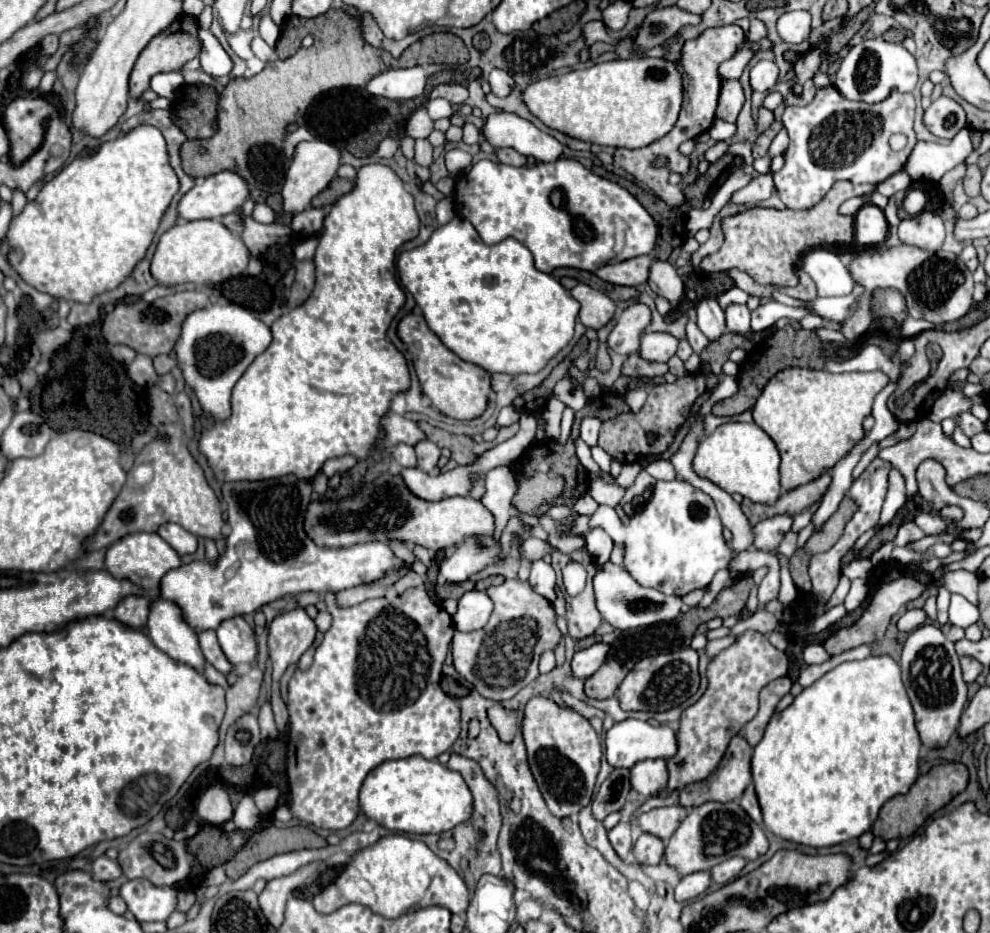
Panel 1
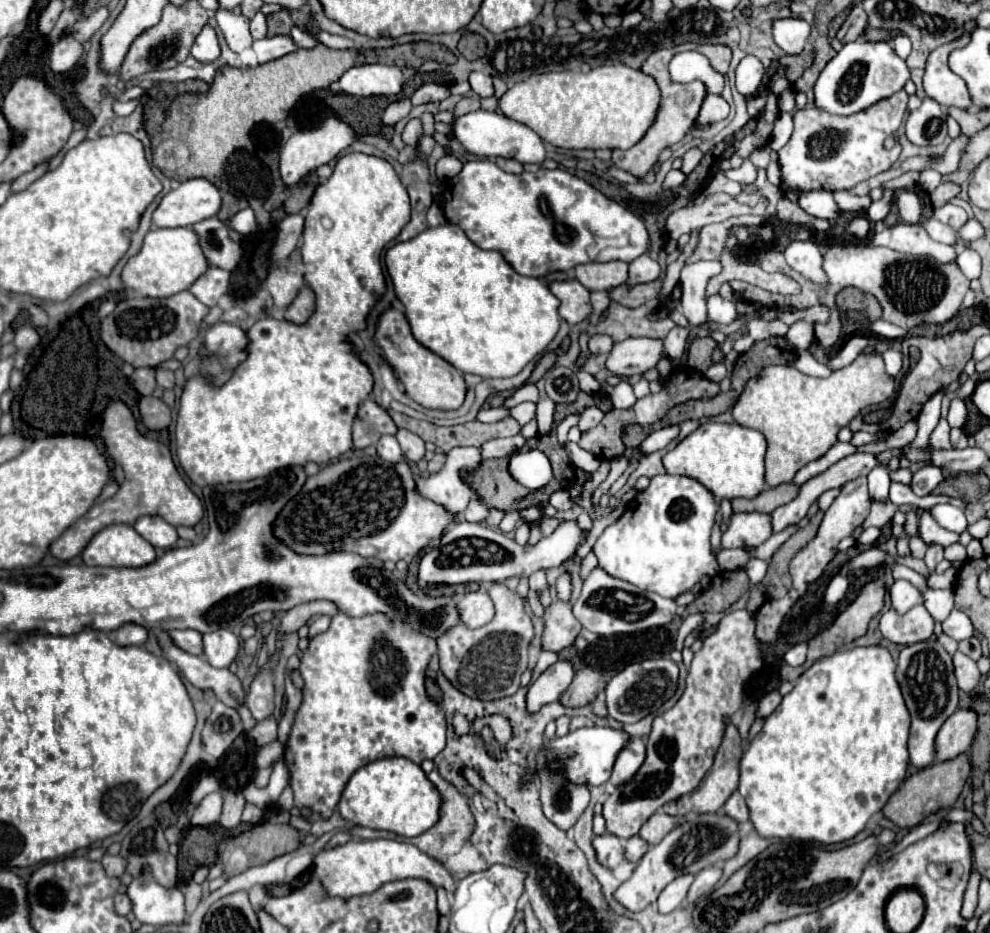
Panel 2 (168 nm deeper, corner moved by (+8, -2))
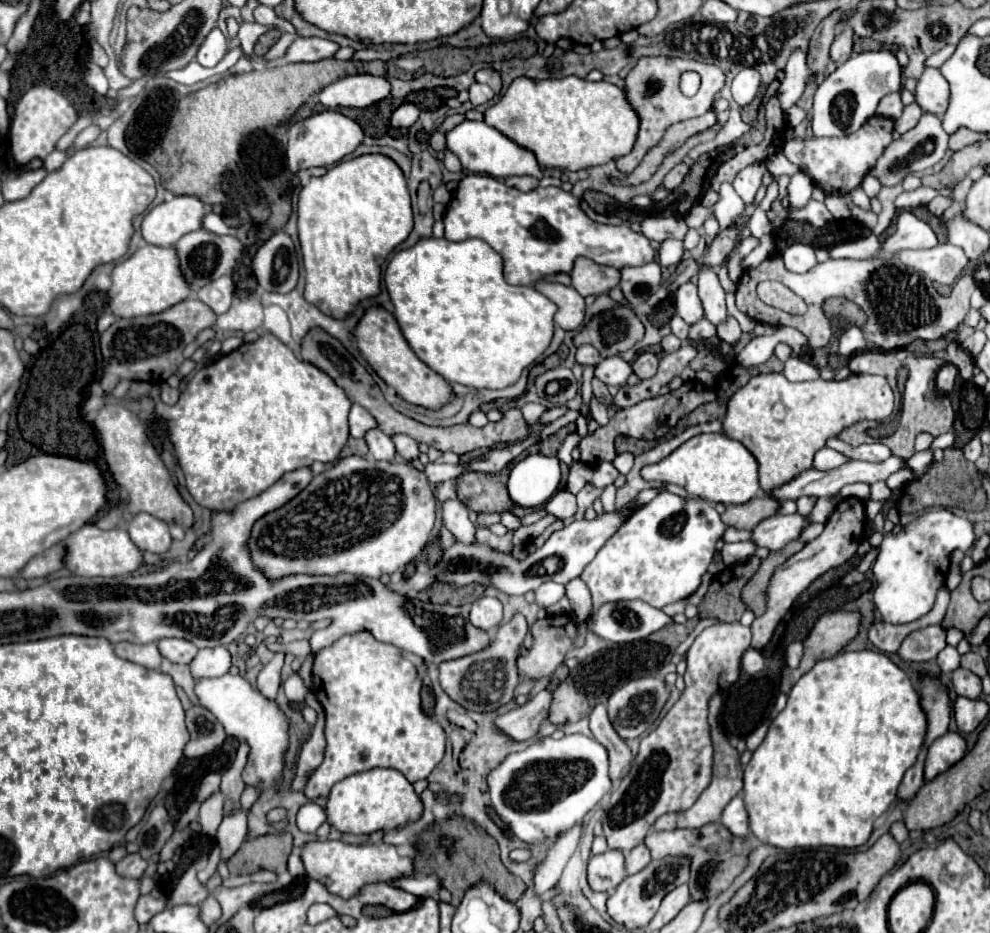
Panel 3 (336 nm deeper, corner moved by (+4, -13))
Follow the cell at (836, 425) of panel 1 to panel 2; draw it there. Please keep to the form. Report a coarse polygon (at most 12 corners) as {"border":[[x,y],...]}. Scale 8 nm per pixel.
{"border":[[881,355],[825,379],[769,365],[731,415],[791,483],[895,381]]}

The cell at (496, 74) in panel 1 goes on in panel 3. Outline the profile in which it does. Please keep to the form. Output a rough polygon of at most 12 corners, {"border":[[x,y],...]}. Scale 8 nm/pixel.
{"border":[[475,82],[469,88],[471,104],[481,106],[493,100],[487,84]]}

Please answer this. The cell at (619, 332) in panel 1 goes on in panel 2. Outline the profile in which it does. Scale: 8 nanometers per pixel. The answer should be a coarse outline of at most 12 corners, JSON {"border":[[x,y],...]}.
{"border":[[607,335],[589,339],[589,353],[609,353],[613,339]]}

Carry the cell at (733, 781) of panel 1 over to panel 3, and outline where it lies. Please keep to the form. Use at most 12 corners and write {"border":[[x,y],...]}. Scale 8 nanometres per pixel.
{"border":[[723,699],[709,701],[713,780],[685,812],[663,814],[657,830],[717,822],[743,788],[739,752],[723,732]]}

